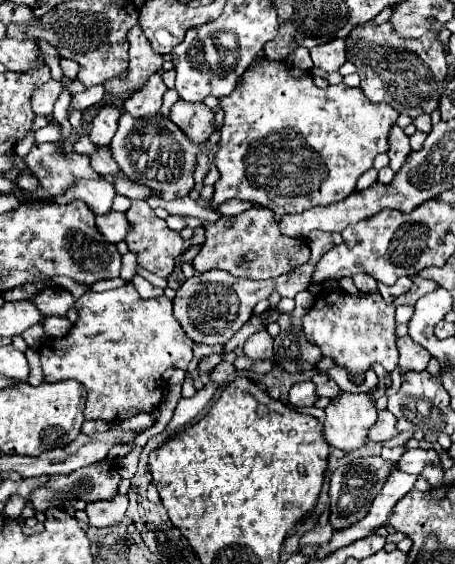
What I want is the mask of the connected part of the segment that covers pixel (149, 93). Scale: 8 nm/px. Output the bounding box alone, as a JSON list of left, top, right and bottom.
[124,73,166,117]

